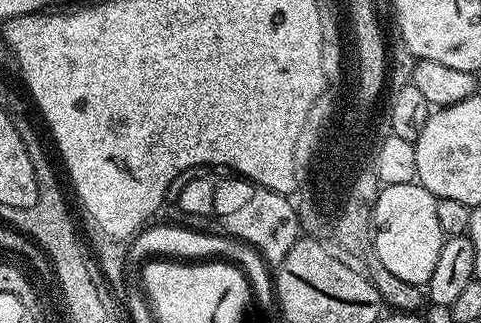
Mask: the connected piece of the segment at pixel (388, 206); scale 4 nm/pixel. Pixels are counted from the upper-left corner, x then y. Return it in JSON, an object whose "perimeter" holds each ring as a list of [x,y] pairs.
{"perimeter":[[[398,183],[397,185],[386,185],[381,188],[376,200],[376,210],[372,216],[374,229],[374,240],[376,243],[376,254],[390,271],[390,275],[398,275],[406,283],[417,287],[427,286],[430,275],[434,275],[434,267],[438,263],[438,255],[442,251],[446,235],[442,227],[438,227],[437,197],[430,191],[426,191],[419,183]]]}

